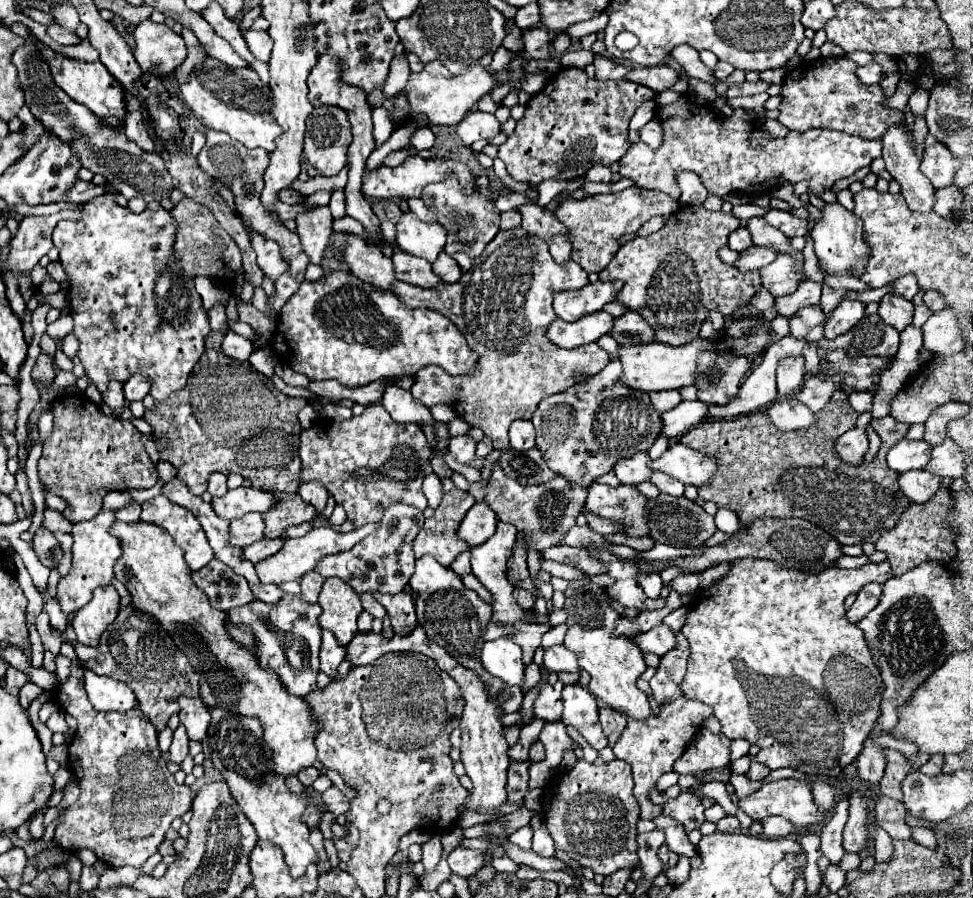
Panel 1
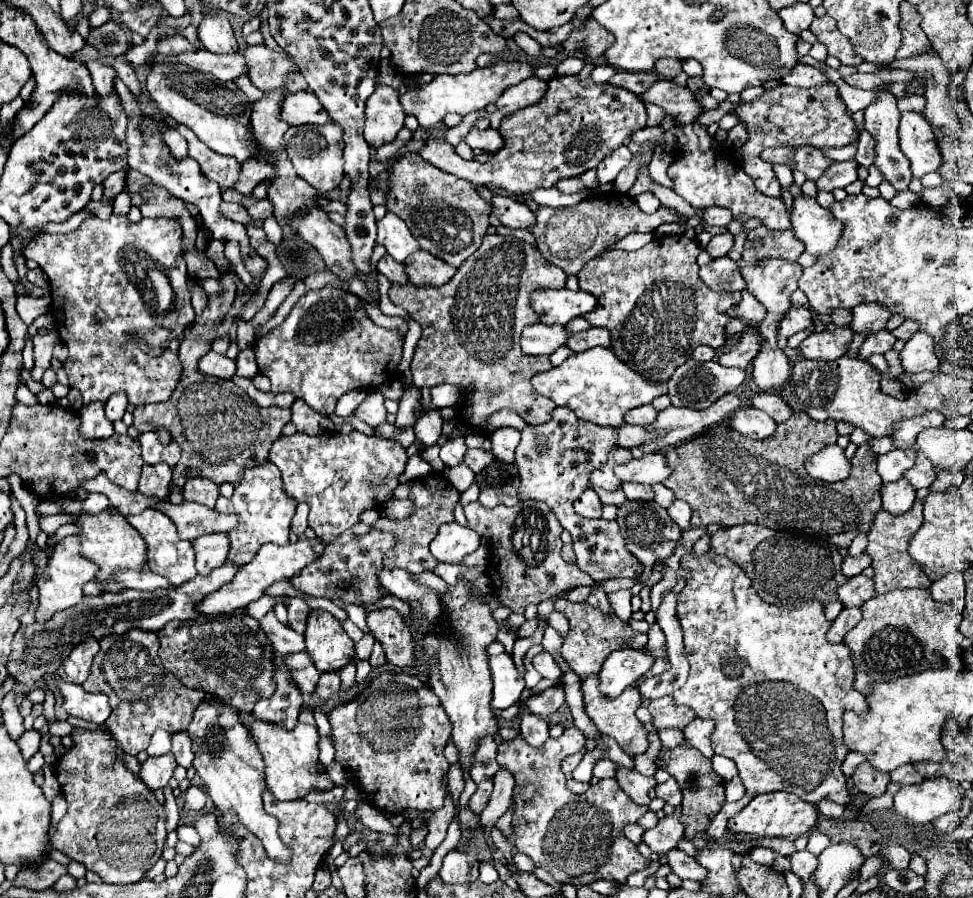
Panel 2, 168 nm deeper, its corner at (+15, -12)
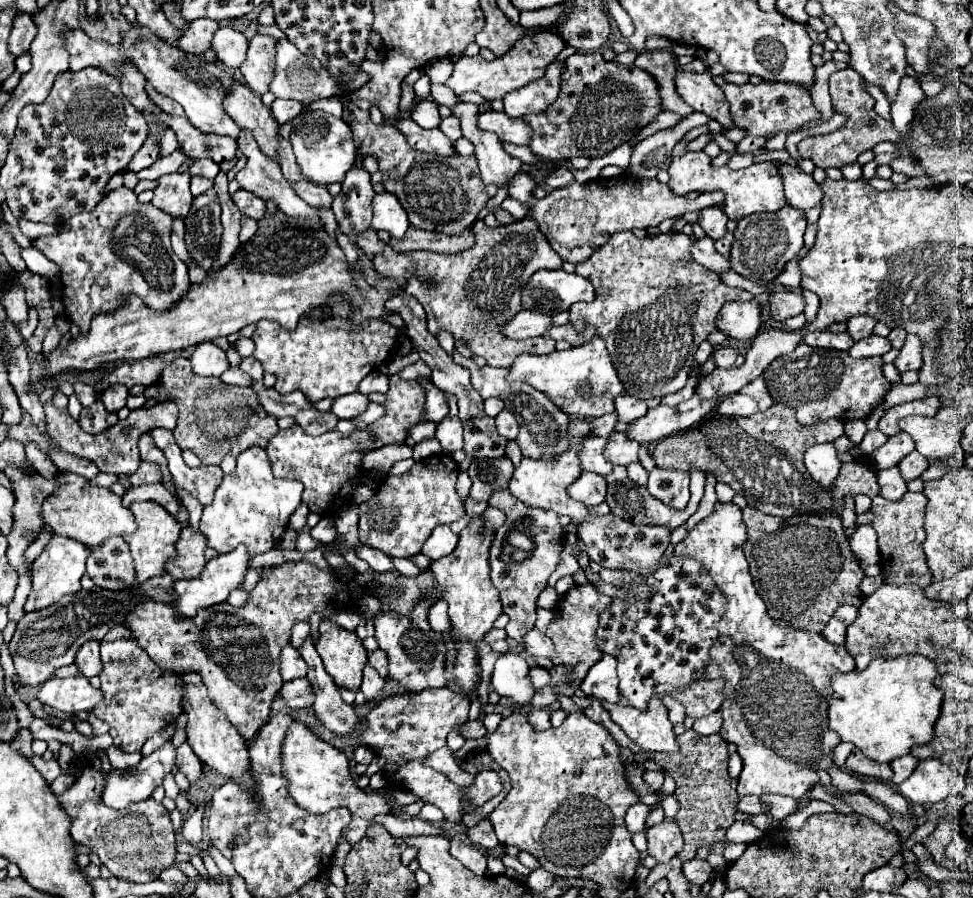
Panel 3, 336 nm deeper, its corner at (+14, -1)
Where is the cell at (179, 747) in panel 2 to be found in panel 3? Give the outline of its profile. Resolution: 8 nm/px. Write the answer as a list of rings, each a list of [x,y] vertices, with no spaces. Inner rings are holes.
[[[183,743],[183,745],[177,747],[177,767],[179,767],[179,771],[187,777],[191,789],[193,789],[193,787],[199,783],[199,779],[203,777],[203,765],[201,765],[201,761],[197,759],[197,755],[193,753],[193,749],[189,747],[189,743]]]

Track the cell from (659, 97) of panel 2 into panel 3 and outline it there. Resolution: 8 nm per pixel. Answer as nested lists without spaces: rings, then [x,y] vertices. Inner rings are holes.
[[[709,69],[701,75],[679,71],[675,77],[675,85],[677,85],[677,93],[695,111],[709,115],[711,119],[719,121],[727,129],[735,127],[731,121],[731,115],[729,115],[729,103],[723,95],[723,89],[719,85],[715,85]]]

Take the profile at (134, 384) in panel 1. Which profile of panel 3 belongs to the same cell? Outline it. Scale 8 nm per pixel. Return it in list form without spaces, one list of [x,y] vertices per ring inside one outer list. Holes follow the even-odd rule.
[[[111,385],[109,389],[105,389],[99,395],[99,399],[101,399],[101,403],[105,405],[105,409],[109,413],[117,413],[121,407],[125,407],[127,395],[129,395],[129,391],[127,391],[125,385]]]

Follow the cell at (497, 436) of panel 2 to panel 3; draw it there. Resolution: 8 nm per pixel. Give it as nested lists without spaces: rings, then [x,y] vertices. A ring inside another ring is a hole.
[[[503,409],[497,417],[495,417],[495,425],[497,425],[497,433],[503,435],[505,439],[513,441],[517,439],[517,433],[519,433],[519,423],[515,419],[515,415],[507,409]]]

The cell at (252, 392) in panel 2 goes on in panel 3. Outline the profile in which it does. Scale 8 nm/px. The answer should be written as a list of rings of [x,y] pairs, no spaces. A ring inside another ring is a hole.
[[[229,367],[223,375],[221,375],[221,381],[227,383],[227,385],[239,385],[239,387],[249,387],[253,381],[247,373],[243,373],[241,369],[235,369],[235,367]]]

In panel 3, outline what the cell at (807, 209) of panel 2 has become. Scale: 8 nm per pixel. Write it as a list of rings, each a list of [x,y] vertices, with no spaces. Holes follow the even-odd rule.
[[[781,165],[779,173],[783,177],[785,197],[791,207],[807,211],[807,209],[821,203],[823,191],[811,175],[803,173],[797,165]]]

